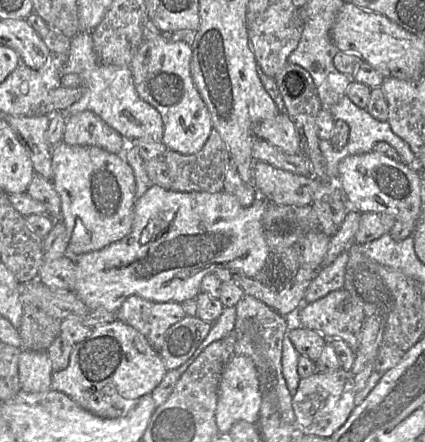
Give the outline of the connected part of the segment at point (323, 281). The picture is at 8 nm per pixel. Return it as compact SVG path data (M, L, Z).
M343 252L330 265L321 267L306 291L304 303L313 303L330 292L343 288L348 260L348 253Z

